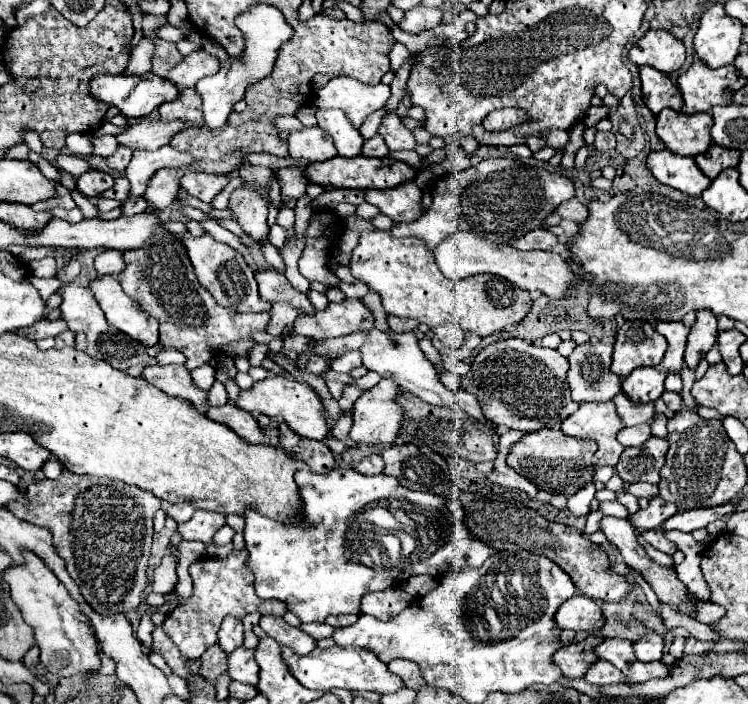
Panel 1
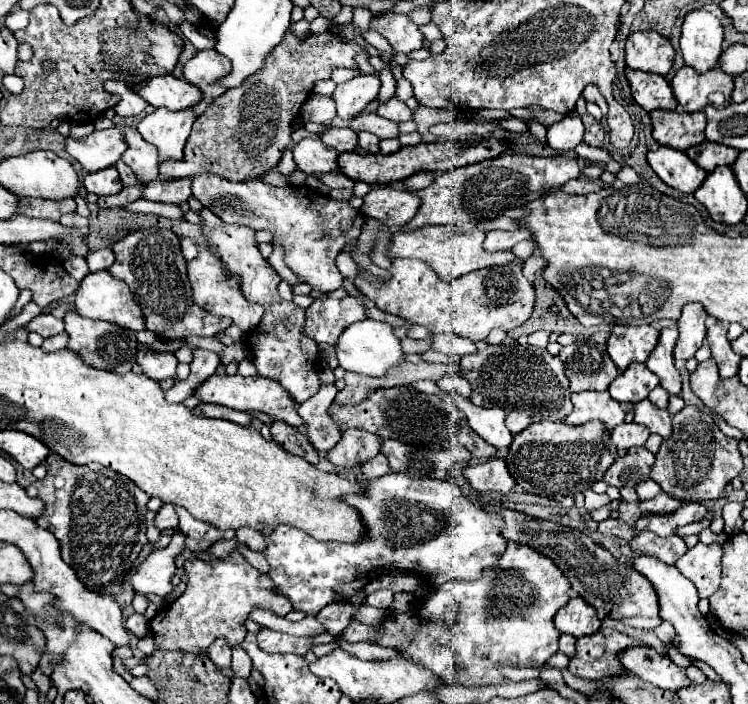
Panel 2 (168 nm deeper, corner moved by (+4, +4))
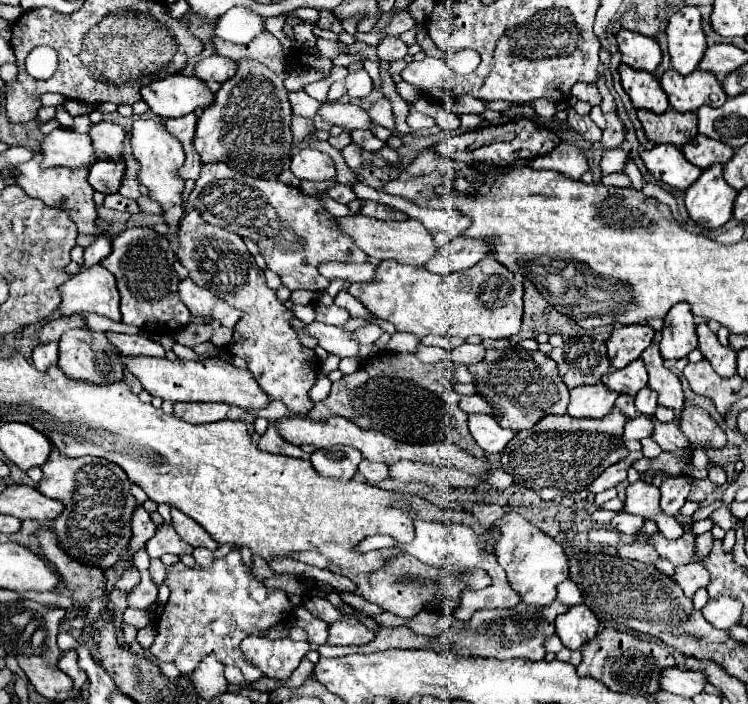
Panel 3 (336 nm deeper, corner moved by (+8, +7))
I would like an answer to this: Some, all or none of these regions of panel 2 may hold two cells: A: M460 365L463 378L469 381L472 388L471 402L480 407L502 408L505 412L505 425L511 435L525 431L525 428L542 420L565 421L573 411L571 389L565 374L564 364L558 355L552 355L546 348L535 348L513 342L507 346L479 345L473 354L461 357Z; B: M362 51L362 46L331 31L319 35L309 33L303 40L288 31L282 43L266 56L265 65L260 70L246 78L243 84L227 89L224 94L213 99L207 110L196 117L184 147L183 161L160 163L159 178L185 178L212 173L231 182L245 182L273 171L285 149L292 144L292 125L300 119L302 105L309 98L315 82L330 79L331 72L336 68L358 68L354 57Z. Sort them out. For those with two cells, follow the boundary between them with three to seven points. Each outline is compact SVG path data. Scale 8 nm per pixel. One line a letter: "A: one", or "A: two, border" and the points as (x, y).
A: one
B: one

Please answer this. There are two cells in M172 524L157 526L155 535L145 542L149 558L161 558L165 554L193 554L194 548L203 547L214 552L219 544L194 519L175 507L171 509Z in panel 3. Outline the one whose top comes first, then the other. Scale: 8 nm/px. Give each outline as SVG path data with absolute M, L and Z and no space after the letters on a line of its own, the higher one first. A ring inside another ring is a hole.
M175 507L171 509L172 526L181 539L193 548L203 547L214 552L219 544L194 519Z
M172 524L157 526L155 535L145 542L145 548L149 558L161 558L165 554L174 554L175 558L180 555L193 554L194 548L183 541Z

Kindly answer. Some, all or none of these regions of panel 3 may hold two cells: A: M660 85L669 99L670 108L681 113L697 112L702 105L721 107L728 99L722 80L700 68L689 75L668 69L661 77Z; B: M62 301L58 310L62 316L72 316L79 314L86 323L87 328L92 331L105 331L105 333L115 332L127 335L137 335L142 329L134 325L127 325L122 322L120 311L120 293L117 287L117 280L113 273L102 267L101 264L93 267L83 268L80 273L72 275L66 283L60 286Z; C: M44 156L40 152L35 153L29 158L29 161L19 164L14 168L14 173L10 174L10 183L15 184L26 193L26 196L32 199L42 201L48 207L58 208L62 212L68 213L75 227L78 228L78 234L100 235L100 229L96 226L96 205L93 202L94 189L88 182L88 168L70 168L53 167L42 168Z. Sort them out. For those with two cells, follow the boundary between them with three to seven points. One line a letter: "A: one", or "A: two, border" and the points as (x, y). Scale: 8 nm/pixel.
A: one
B: two, border (78, 313), (82, 310), (97, 312), (113, 320), (121, 321)
C: one

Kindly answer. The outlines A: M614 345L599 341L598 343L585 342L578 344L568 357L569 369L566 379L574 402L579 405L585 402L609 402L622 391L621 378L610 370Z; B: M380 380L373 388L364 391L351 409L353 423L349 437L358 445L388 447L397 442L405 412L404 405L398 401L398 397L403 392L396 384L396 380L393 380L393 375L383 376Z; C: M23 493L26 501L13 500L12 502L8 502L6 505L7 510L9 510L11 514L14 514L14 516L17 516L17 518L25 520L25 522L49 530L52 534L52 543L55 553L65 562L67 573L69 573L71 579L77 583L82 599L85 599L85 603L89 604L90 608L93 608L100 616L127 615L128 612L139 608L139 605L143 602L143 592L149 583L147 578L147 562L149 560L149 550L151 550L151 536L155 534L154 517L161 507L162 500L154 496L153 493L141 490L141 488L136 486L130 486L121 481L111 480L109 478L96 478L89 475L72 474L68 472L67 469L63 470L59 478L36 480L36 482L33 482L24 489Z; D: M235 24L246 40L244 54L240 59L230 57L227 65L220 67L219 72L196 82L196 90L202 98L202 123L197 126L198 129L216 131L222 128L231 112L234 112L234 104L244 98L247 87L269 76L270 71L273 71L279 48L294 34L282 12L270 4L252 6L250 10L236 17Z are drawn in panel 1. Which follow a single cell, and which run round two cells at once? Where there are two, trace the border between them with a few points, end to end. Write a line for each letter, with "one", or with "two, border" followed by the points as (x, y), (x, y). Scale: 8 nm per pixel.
A: one
B: one
C: one
D: one

